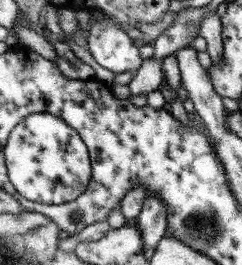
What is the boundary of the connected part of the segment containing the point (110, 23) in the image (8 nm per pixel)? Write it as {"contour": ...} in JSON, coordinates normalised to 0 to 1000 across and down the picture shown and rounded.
{"contour":[[[471,72],[380,83],[360,151],[364,185],[393,230],[417,245],[421,257],[471,279],[533,272],[558,283],[579,264],[579,253],[587,253],[587,242],[620,226],[620,219],[599,223],[579,208],[570,158],[550,151],[521,117],[508,117]]]}

